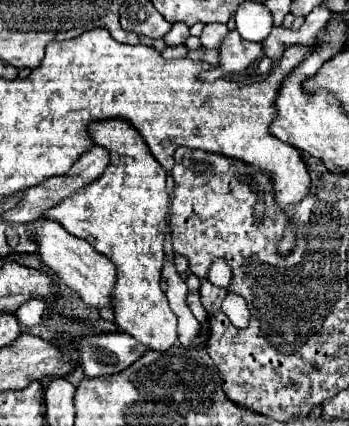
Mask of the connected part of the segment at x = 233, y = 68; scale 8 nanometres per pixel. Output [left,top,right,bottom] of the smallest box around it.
[201,30,263,82]

